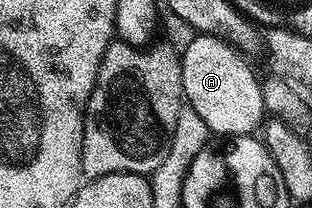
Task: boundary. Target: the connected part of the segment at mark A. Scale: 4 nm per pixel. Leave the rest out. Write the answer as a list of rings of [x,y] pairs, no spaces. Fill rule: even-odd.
[[[207,34],[193,35],[190,46],[182,50],[180,65],[182,66],[182,86],[187,107],[192,108],[206,122],[209,133],[221,132],[221,137],[246,136],[255,133],[261,127],[266,113],[262,102],[262,90],[258,76],[252,73],[252,68],[239,56],[237,49],[219,36]]]

